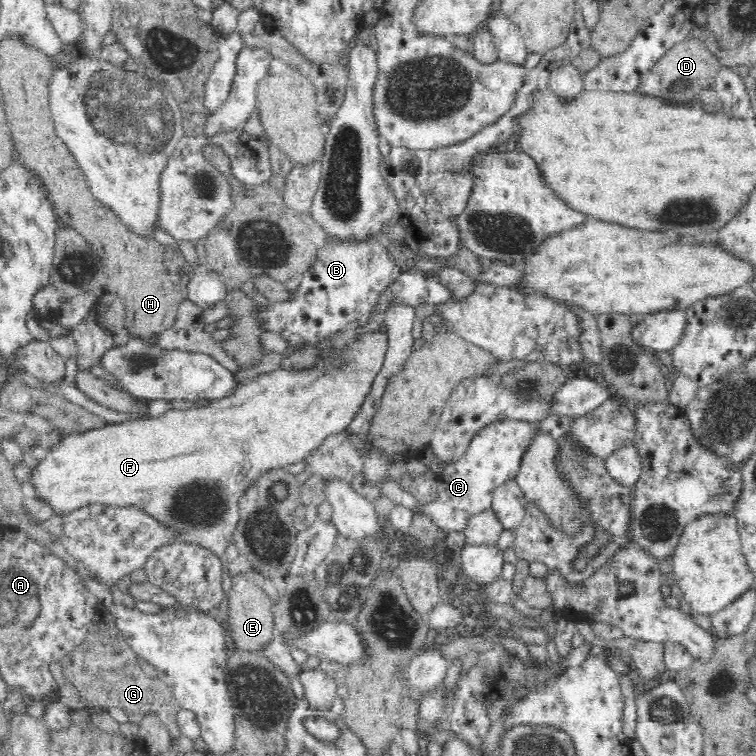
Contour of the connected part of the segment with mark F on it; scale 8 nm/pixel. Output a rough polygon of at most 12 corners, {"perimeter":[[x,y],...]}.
{"perimeter":[[384,330],[346,370],[66,435],[32,469],[60,516],[142,507],[224,564],[240,495],[346,430]]}

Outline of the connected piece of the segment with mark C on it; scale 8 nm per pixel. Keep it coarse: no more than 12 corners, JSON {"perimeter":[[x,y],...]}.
{"perimeter":[[496,421],[436,477],[432,502],[390,476],[380,492],[446,534],[491,508],[537,423]]}

